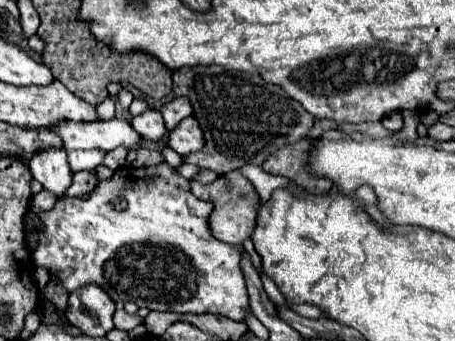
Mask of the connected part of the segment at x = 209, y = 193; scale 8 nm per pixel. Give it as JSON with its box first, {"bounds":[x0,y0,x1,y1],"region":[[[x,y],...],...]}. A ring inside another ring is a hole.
{"bounds":[192,171,260,245],"region":[[[240,171],[220,175],[212,185],[200,185],[200,183],[194,181],[192,193],[198,199],[206,199],[206,201],[214,203],[214,213],[210,217],[210,229],[212,229],[212,235],[216,239],[230,243],[230,245],[242,245],[252,235],[252,231],[256,227],[260,197],[258,197],[256,189],[250,187],[250,181]]]}

